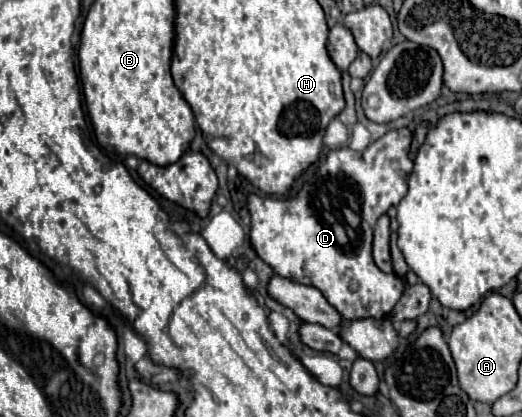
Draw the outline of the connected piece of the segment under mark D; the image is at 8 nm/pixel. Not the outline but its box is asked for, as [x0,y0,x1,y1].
[248,128,412,320]

